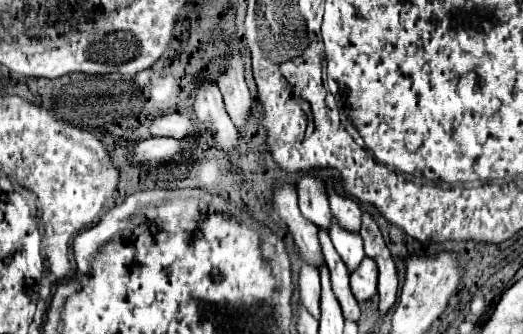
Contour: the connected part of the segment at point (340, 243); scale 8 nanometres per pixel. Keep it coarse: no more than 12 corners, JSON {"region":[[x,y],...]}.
{"region":[[332,217],[330,239],[348,271],[364,259],[360,233]]}

